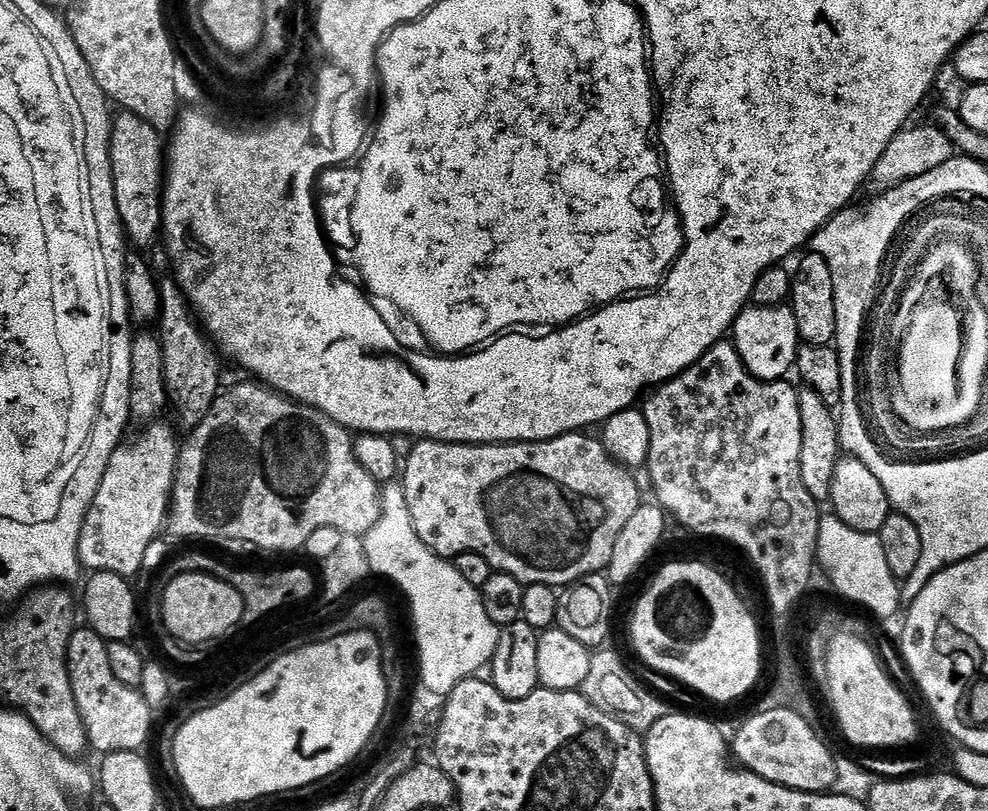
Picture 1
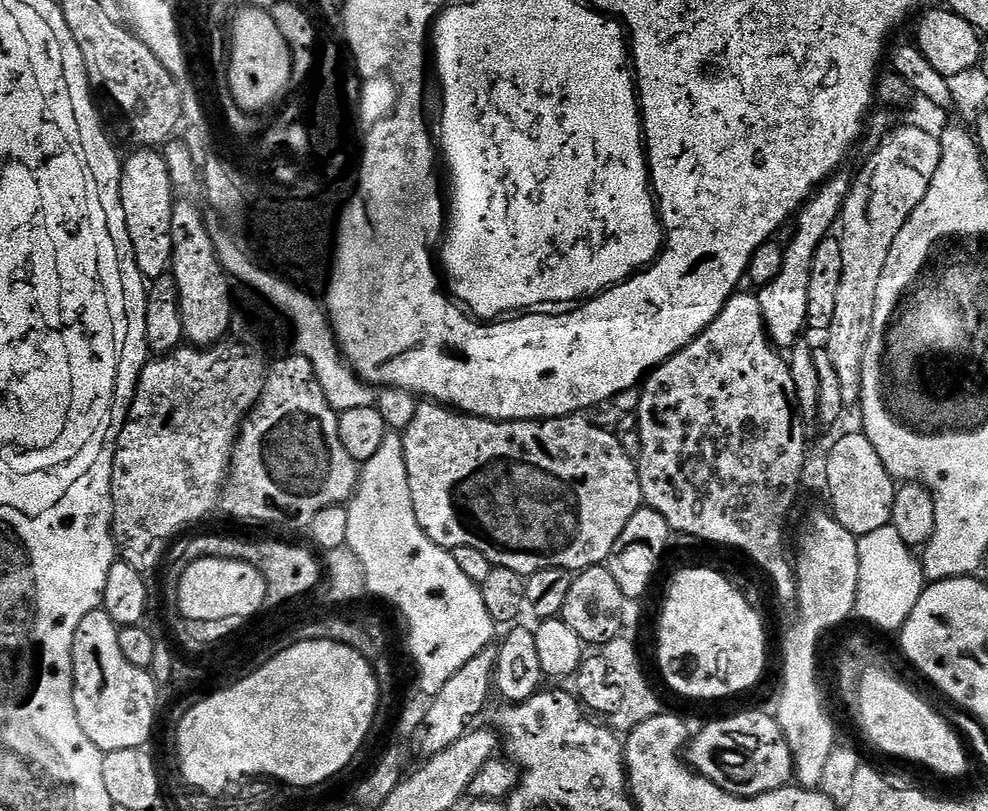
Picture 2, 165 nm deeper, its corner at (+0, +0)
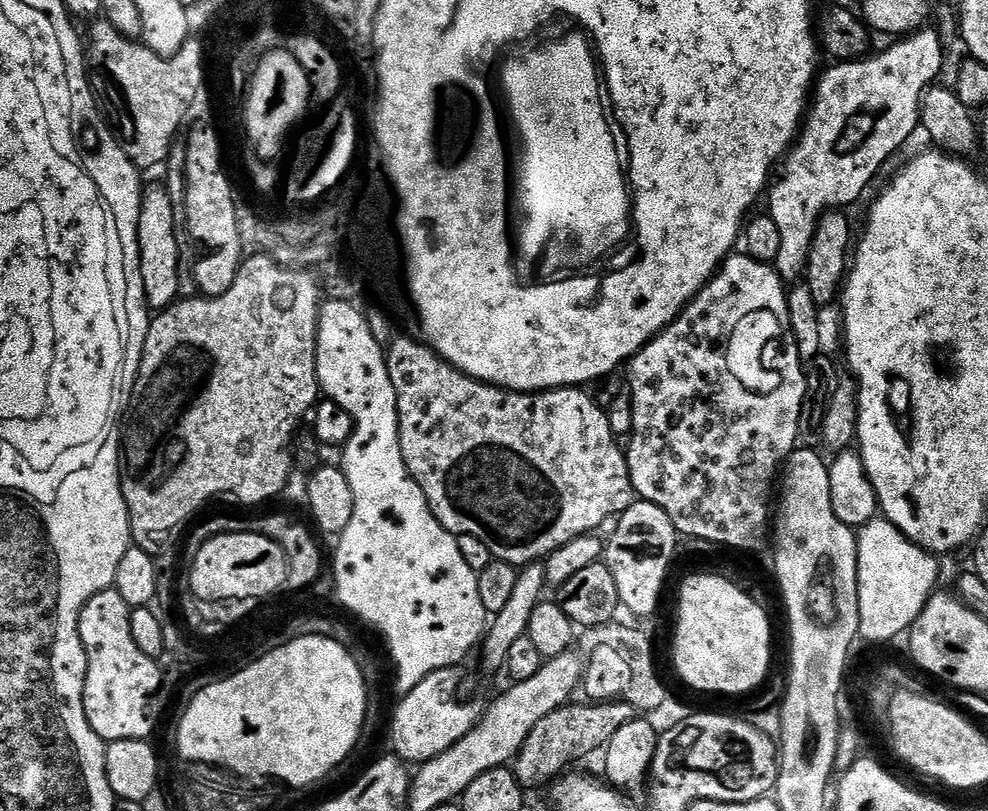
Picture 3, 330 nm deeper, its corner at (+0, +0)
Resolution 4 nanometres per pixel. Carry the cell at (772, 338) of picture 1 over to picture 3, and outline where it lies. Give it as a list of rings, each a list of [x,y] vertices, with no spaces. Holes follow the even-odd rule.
[[[925,26],[889,44],[892,45],[877,56],[869,54],[859,60],[836,62],[831,65],[833,68],[825,72],[823,69],[819,73],[798,139],[783,157],[784,169],[780,177],[779,172],[775,177],[776,185],[774,180],[767,189],[766,212],[771,216],[774,226],[778,226],[778,234],[782,234],[782,247],[778,250],[774,267],[784,282],[796,282],[803,277],[820,217],[826,212],[847,209],[847,204],[854,203],[871,186],[880,167],[921,127],[920,99],[943,73],[946,47],[937,29],[932,26]]]

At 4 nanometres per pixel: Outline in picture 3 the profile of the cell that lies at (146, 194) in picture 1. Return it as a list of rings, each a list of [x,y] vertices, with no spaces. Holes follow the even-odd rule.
[[[158,182],[153,188],[148,186],[143,189],[138,245],[141,246],[144,299],[147,300],[149,309],[169,308],[180,296],[180,250],[175,234],[174,204],[163,183]]]

